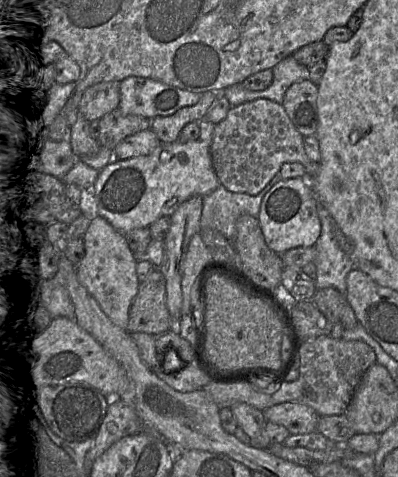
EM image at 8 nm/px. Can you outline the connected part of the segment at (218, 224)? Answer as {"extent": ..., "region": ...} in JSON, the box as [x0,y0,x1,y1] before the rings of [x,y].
{"extent":[201,173,281,244],"region":[[[278,173],[257,195],[230,192],[220,184],[203,197],[201,229],[217,230],[233,244],[237,218],[243,214],[258,218],[265,194],[281,180]]]}

